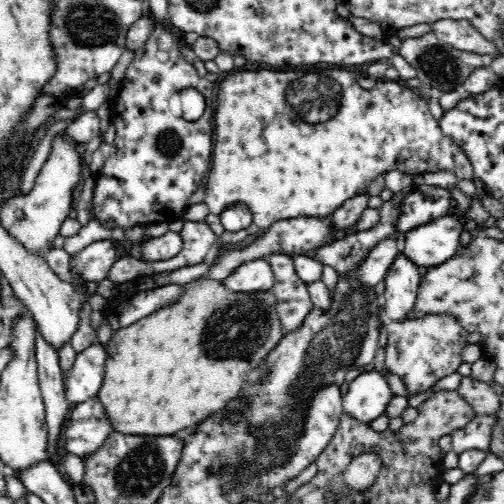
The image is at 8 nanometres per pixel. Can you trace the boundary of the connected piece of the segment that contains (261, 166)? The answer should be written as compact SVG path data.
M260 69L228 73L218 88L213 117L214 147L211 168L204 179L204 202L210 214L220 216L230 205L246 205L253 216L246 228L238 232L225 230L218 240L236 244L279 220L331 215L346 200L367 191L379 174L394 169L412 176L451 170L458 180L474 178L470 159L444 135L439 120L430 113L428 102L422 99L419 91L394 80L377 81L371 89L365 89L359 85L356 74L348 70L336 70L336 80L330 72L272 72Z

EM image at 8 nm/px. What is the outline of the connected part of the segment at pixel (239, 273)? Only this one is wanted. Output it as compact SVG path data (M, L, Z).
M250 260L240 264L223 284L230 292L268 292L274 286L274 274L267 260Z

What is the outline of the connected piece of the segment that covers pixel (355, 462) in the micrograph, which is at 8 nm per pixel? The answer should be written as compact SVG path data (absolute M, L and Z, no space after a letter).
M364 453L356 456L343 472L344 482L353 490L370 488L382 468L382 459L376 453Z

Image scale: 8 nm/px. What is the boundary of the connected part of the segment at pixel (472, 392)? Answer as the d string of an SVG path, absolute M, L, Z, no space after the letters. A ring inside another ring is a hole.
M469 375L462 378L456 390L470 403L476 415L490 416L499 412L500 395L492 390L490 383L475 380Z

